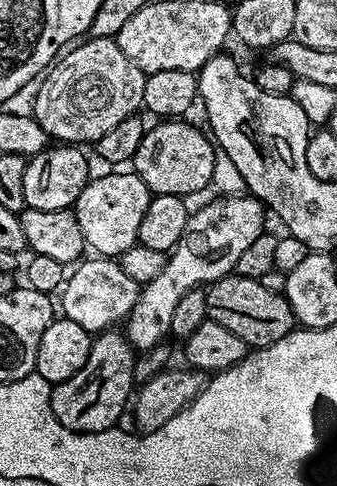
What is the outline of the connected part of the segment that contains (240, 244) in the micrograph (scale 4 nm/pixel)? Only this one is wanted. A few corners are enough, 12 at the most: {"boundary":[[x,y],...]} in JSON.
{"boundary":[[219,195],[125,318],[140,351],[171,332],[181,295],[235,273],[265,231],[265,206]]}

